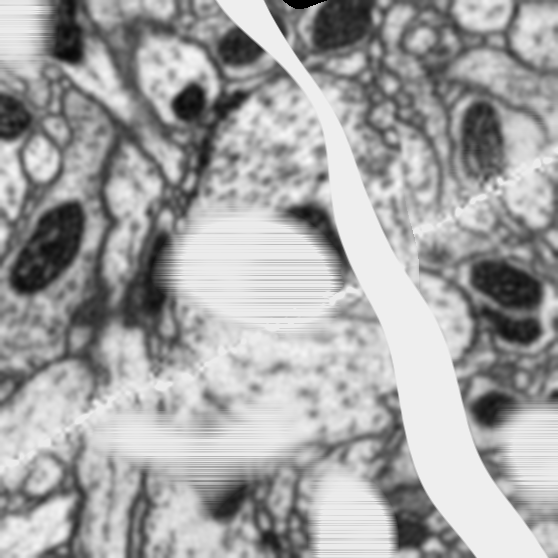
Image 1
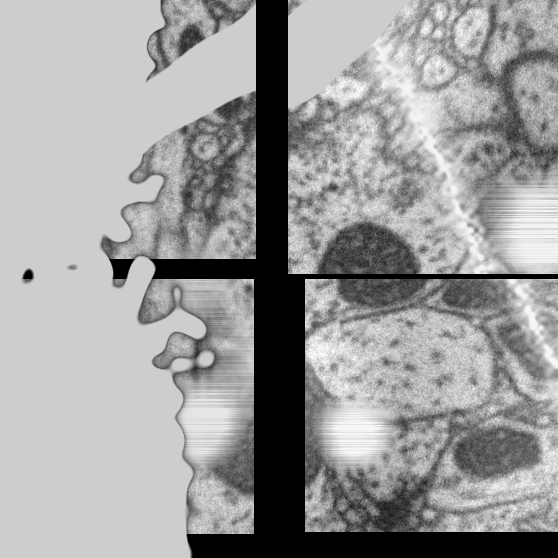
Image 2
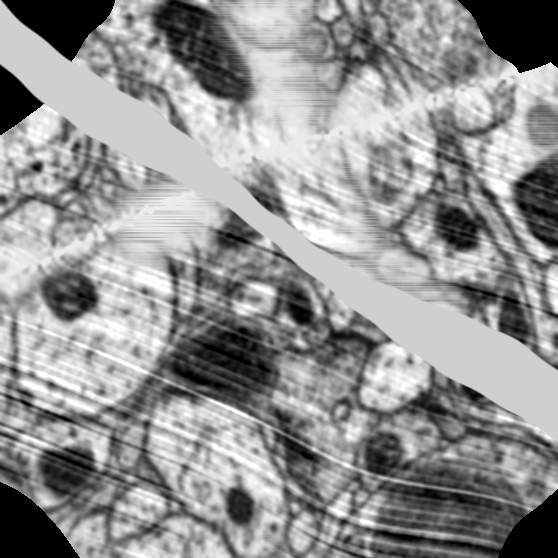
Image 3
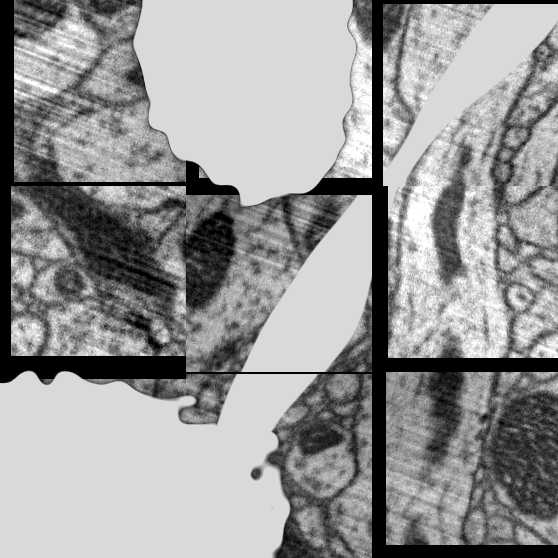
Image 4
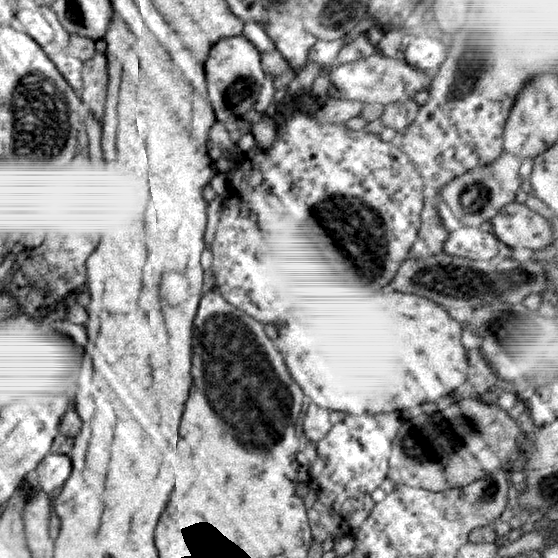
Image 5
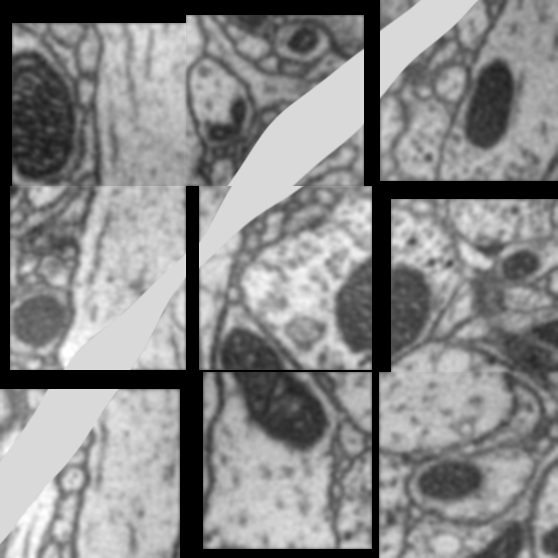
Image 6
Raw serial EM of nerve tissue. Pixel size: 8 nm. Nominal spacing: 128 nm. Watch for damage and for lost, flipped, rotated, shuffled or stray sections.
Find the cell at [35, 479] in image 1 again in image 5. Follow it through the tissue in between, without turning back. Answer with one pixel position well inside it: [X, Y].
[53, 471]

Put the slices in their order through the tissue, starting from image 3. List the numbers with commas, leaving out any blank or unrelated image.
3, 4, 6, 5, 2, 1

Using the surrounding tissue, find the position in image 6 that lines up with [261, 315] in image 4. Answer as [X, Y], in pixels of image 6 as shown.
[305, 256]

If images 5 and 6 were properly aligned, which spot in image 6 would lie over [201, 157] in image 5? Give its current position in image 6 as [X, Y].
[186, 178]

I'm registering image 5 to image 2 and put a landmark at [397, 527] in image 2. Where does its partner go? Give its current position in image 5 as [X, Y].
[355, 514]

